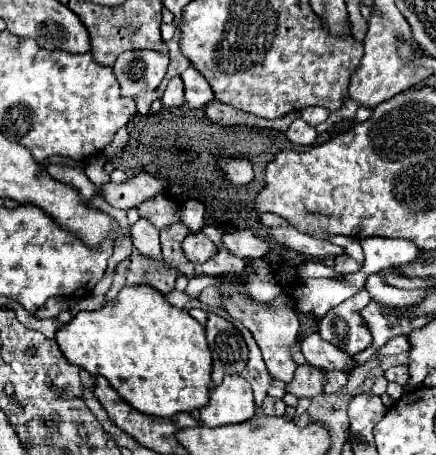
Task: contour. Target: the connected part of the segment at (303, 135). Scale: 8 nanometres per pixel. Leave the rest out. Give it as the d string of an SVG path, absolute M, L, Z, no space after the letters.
M296 119L296 121L288 127L286 137L288 137L292 143L296 143L296 145L312 145L312 143L316 141L318 133L316 133L316 127L308 125L304 119Z

